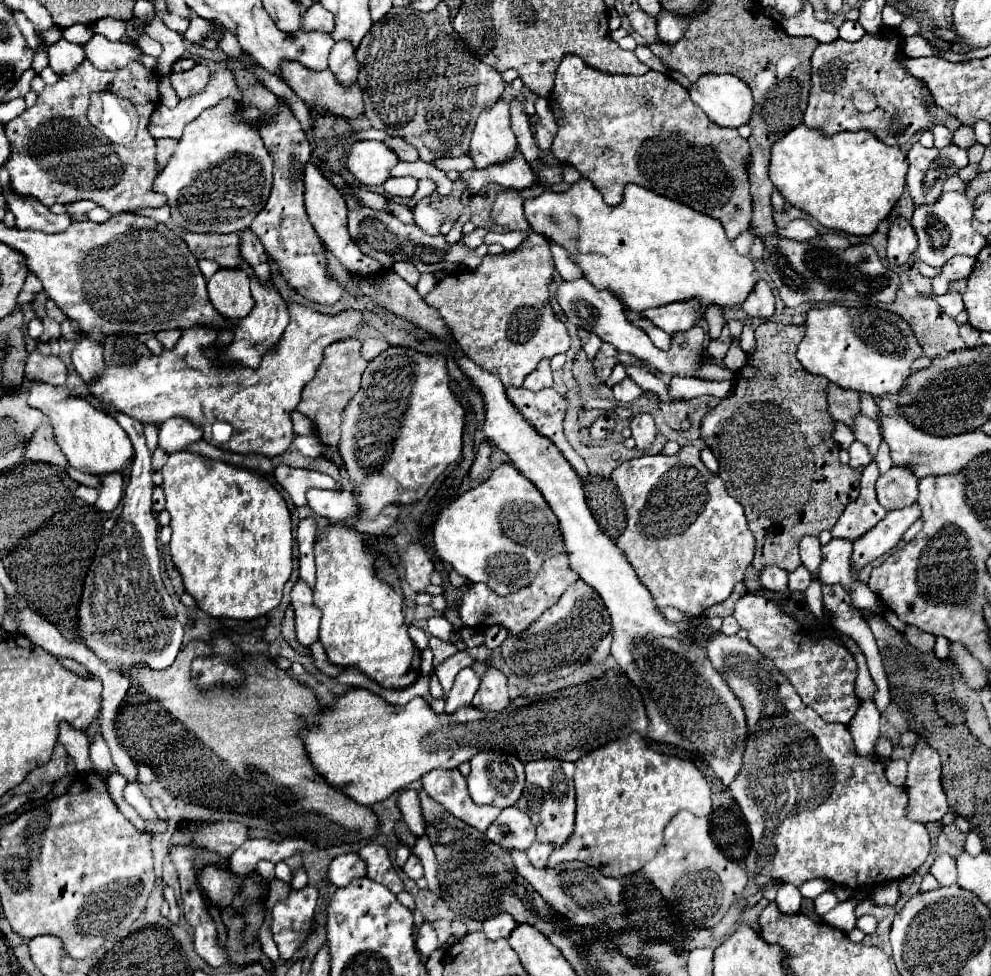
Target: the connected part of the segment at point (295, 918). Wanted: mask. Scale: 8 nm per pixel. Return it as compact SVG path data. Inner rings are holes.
M308 886L302 890L292 890L284 902L278 902L274 906L272 936L278 944L282 960L292 958L298 944L308 936L316 908L316 898L318 890Z

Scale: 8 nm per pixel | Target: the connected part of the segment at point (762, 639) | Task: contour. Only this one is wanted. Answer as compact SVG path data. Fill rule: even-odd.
M746 592L736 602L734 618L740 628L748 630L748 642L754 644L762 656L770 658L792 682L806 706L816 710L826 722L840 722L848 726L860 706L860 700L856 696L858 666L844 644L834 642L832 638L812 636L796 618L782 610L780 602L766 600L764 596L752 592Z

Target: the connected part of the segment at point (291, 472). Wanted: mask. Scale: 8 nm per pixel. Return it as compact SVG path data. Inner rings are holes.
M280 464L274 470L274 478L290 494L294 506L306 504L306 492L310 488L324 488L324 490L336 488L336 480L322 472L308 470L308 468L292 468L292 466L284 466L284 464Z

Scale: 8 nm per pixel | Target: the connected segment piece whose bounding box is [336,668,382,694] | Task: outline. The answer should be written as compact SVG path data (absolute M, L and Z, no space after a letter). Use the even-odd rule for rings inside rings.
M348 668L346 672L338 674L338 678L336 678L336 680L338 680L338 682L342 682L342 684L352 684L352 686L358 686L358 688L372 690L374 694L382 690L382 686L380 686L378 682L370 680L370 678L368 678L364 672L360 672L358 668Z

